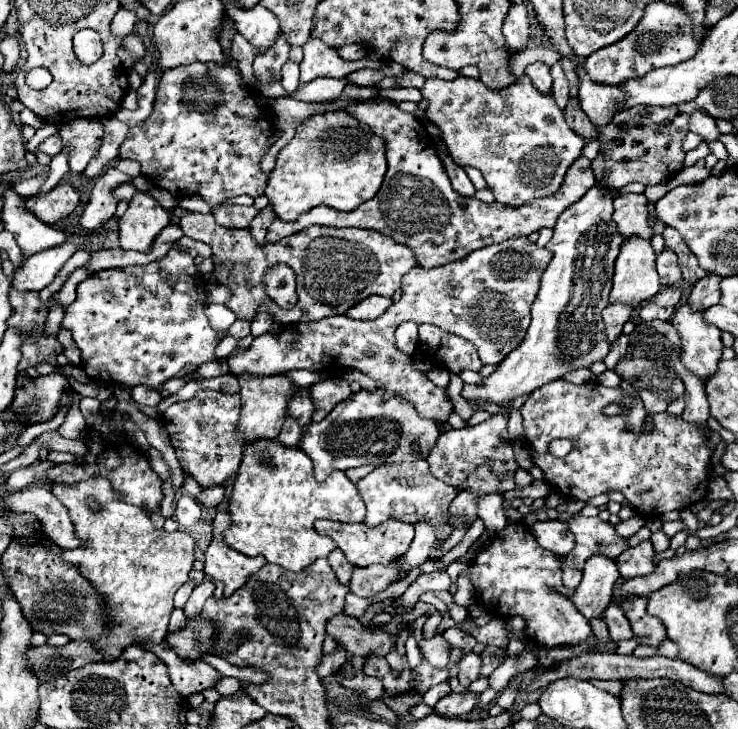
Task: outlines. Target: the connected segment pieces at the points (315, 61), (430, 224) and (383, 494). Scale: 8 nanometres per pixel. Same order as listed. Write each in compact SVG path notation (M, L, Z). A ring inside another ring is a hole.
M310 38L304 44L304 60L300 64L300 86L316 80L316 78L344 78L346 74L362 68L380 69L384 60L374 52L356 61L346 61L340 58L336 48L326 46L318 38Z
M382 96L364 102L352 102L352 106L348 106L348 114L368 124L374 134L386 140L388 172L382 182L382 188L372 200L364 202L362 206L350 212L338 212L328 206L318 206L292 222L282 222L276 218L268 230L266 236L268 242L278 242L280 238L292 236L314 224L332 226L332 228L356 226L356 228L376 230L380 234L394 238L396 242L412 248L418 266L436 268L436 266L462 260L470 252L490 246L494 242L504 242L512 236L528 236L542 228L552 228L556 224L556 218L560 216L560 210L566 210L572 202L580 200L584 192L588 192L596 184L596 176L592 174L590 160L580 156L572 164L572 168L568 168L564 184L556 194L534 200L526 206L510 208L498 202L486 204L476 198L464 198L452 190L450 178L434 150L434 144L430 142L422 122L418 122L414 114L398 110L398 106L392 100Z
M416 460L416 462L402 462L402 464L384 464L374 468L364 480L358 484L358 492L368 508L364 524L366 526L378 526L380 522L386 522L388 518L396 518L408 524L416 522L432 522L432 528L436 530L436 546L432 546L430 560L436 562L438 570L444 570L440 560L444 552L440 552L440 546L448 540L452 534L452 524L448 522L450 518L450 502L456 498L458 490L454 486L448 486L434 478L428 470L426 460Z

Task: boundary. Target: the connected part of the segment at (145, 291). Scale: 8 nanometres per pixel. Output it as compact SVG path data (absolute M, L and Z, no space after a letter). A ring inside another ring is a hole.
M170 250L162 260L144 266L110 268L88 276L76 290L76 300L64 308L62 326L68 328L82 352L84 372L102 382L116 382L128 388L138 384L158 388L176 376L188 364L204 364L214 360L214 348L220 338L210 328L204 314L206 298L202 298L202 278L190 254Z

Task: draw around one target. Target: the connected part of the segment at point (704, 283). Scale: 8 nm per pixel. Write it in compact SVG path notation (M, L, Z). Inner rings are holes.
M708 274L700 282L696 282L688 296L688 304L694 310L706 310L706 308L714 306L720 300L720 286L718 286L720 280L722 278L716 274Z

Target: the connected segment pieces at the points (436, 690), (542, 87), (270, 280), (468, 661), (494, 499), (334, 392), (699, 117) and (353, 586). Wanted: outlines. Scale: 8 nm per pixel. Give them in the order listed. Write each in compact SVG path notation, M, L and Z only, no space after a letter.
M442 682L442 684L436 684L436 686L432 686L426 694L424 694L424 702L428 704L428 706L434 706L440 698L444 698L444 696L448 696L448 694L452 694L452 688L450 688L450 684L448 682Z
M534 62L526 68L526 74L532 78L532 84L542 92L550 94L552 92L552 76L550 76L550 66L544 62Z
M284 264L270 266L264 274L264 286L270 300L274 300L280 308L292 308L298 301L296 276L290 270L290 266Z
M466 654L460 662L458 662L458 666L460 666L460 672L458 672L458 682L462 684L462 686L470 686L470 682L474 682L476 678L478 678L478 670L480 670L480 666L482 666L482 660L480 660L480 656L476 656L476 654Z
M486 494L484 498L480 498L478 518L484 520L486 530L492 530L492 532L504 530L508 520L506 520L504 508L502 508L502 496L500 494Z
M330 378L330 380L318 382L310 390L312 390L312 402L316 406L316 412L312 416L314 422L320 422L338 402L344 402L352 396L350 382L342 378Z
M694 112L688 126L690 126L690 132L700 134L704 140L716 140L720 136L716 122L708 114L702 114L702 112Z
M398 560L392 562L390 566L372 564L368 568L354 568L350 586L348 586L350 592L354 592L356 596L362 596L362 598L378 594L380 590L388 588L394 582L396 566L398 566Z

